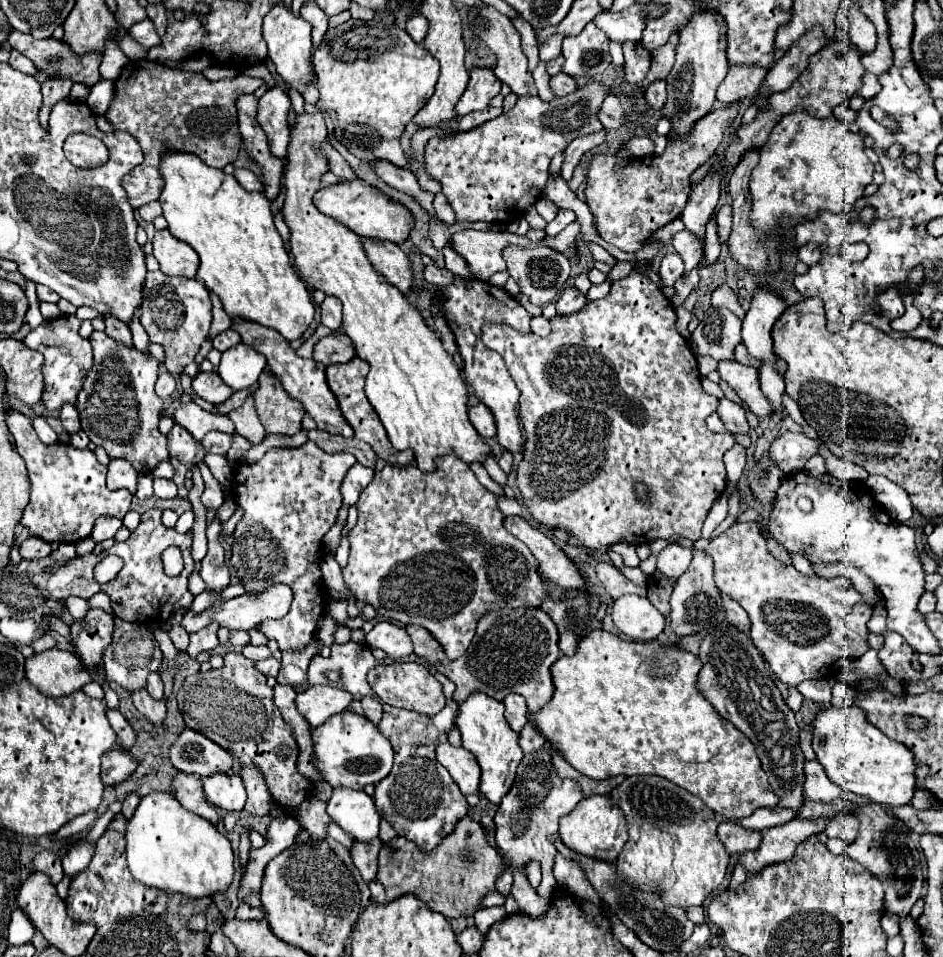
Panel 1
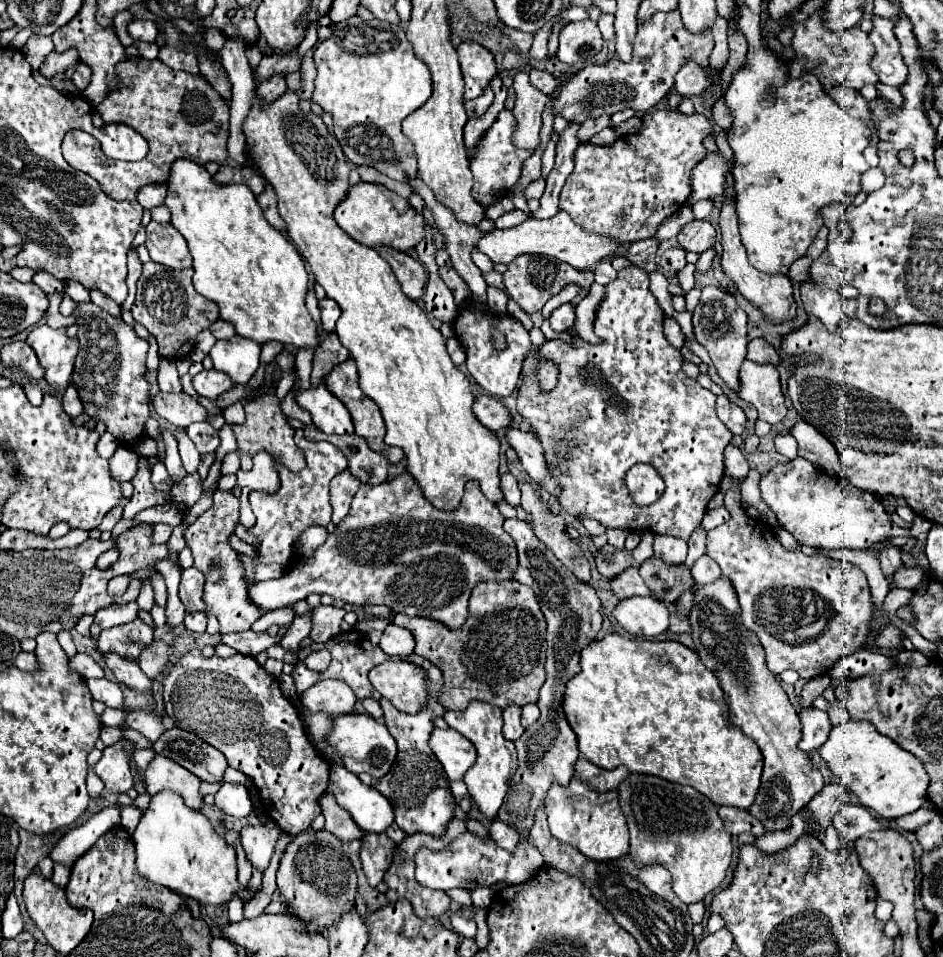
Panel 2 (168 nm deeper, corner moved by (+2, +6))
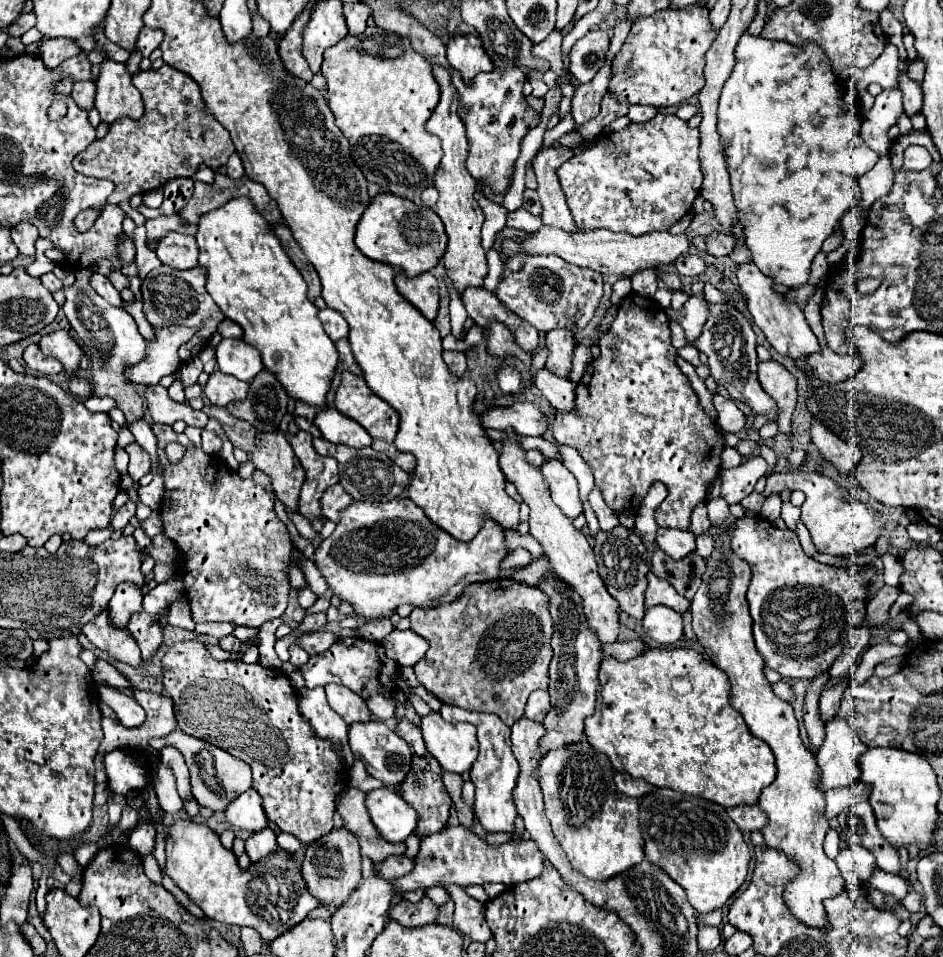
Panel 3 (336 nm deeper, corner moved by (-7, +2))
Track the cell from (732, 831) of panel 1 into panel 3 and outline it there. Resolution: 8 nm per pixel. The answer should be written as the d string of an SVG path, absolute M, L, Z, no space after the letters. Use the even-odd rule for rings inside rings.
M737 805L737 807L727 809L727 813L739 825L741 831L763 829L767 823L767 815L755 805Z

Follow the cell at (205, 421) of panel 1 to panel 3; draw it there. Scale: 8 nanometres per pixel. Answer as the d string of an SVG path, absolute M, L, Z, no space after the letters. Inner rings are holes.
M149 385L145 389L145 401L147 409L151 413L153 423L165 423L173 425L175 421L185 421L191 427L205 427L207 425L207 415L205 411L193 411L187 403L175 403L169 399L167 389L163 385Z

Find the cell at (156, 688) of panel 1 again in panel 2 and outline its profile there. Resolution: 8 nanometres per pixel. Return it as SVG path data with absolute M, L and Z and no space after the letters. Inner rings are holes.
M154 641L150 647L146 647L138 659L138 665L140 669L150 677L150 679L156 679L170 663L170 657L172 657L172 649L170 645L162 643L162 641Z

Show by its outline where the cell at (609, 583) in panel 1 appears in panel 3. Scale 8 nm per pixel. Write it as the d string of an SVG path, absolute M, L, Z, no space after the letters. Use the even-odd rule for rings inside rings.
M649 573L649 587L645 591L645 607L653 607L653 605L665 605L675 609L677 613L687 613L689 611L689 599L681 597L669 583L665 583L663 579L655 577Z

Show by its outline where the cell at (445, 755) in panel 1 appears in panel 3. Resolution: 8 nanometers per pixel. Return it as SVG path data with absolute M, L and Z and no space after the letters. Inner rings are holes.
M431 711L427 717L421 717L421 731L427 751L447 771L469 771L477 759L479 745L471 723L449 723L441 719L439 711Z

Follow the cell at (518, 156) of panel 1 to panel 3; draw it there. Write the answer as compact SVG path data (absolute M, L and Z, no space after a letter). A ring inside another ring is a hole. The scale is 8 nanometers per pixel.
M697 5L683 9L669 7L633 23L619 55L613 59L613 79L609 89L617 99L631 105L653 105L661 109L681 105L685 99L699 93L705 85L705 53L717 37L707 13L707 7ZM625 65L629 65L629 69L625 69Z

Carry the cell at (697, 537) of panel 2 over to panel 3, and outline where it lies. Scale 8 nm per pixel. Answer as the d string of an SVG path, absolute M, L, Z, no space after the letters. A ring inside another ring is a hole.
M703 503L701 507L695 507L693 509L693 515L691 515L691 531L695 535L701 535L705 531L709 531L711 523L709 523L709 517L707 517L707 505Z

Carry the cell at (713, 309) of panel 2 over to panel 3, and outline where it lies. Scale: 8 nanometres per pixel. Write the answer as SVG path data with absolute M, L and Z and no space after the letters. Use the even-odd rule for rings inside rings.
M709 303L709 319L703 327L701 337L695 341L695 347L709 357L711 377L717 385L725 387L735 401L741 401L753 409L755 415L765 415L767 421L777 421L775 401L759 387L757 379L757 353L755 353L755 333L743 313L727 303Z

